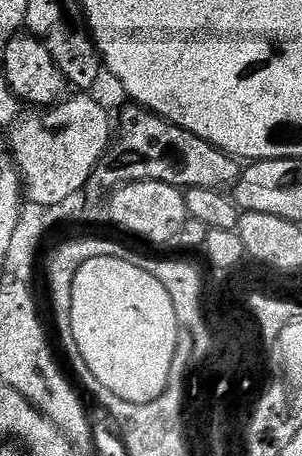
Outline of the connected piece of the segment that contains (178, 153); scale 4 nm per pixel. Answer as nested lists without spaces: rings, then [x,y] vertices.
[[[128,106],[121,111],[119,130],[109,150],[93,171],[94,188],[97,186],[104,193],[112,193],[118,187],[139,181],[163,181],[180,189],[198,187],[220,191],[232,188],[239,174],[239,163],[234,156],[145,107]]]

